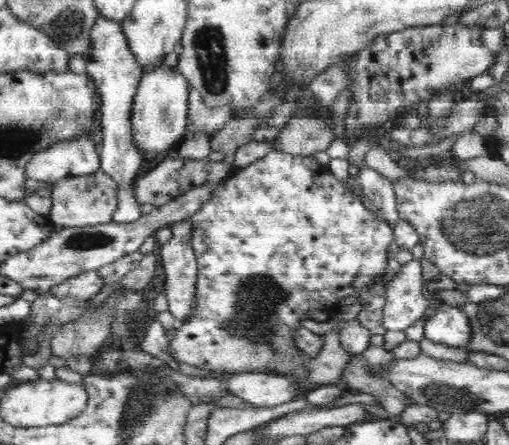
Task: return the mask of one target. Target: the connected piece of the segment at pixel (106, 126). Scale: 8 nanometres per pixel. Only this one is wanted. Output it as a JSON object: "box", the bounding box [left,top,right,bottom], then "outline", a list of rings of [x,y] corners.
{"box":[84,16,144,224],"outline":[[[100,16],[90,31],[91,46],[84,54],[86,71],[94,80],[101,95],[101,144],[100,169],[117,182],[117,210],[113,215],[114,222],[125,224],[139,220],[143,214],[142,206],[134,198],[134,182],[138,178],[137,170],[143,162],[139,150],[132,140],[130,116],[135,90],[140,84],[144,71],[137,64],[137,59],[127,43],[128,38],[118,22]]]}

